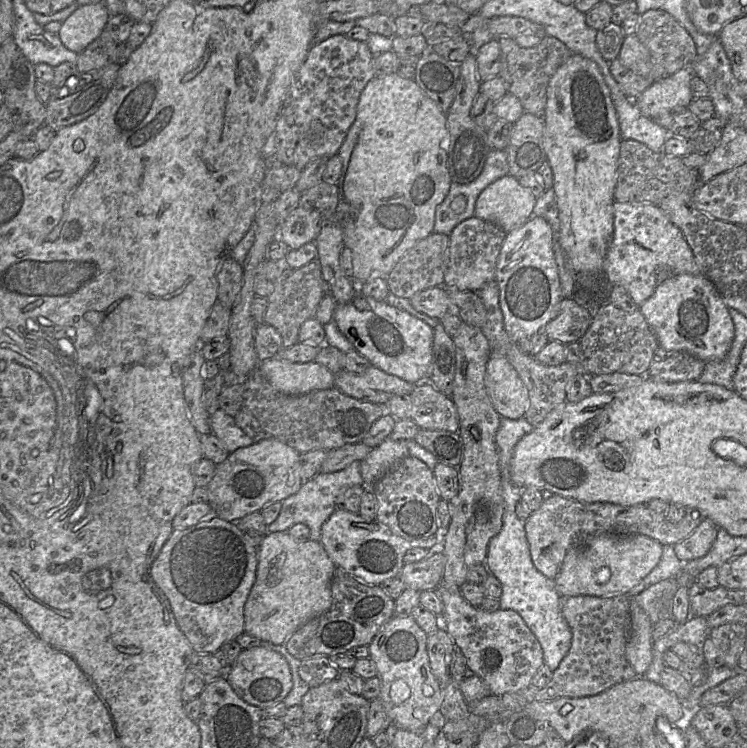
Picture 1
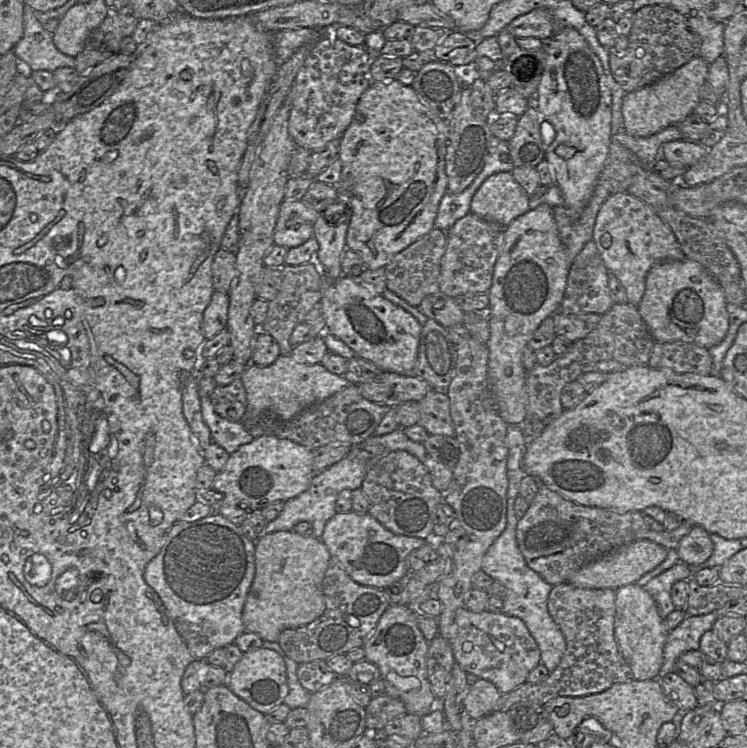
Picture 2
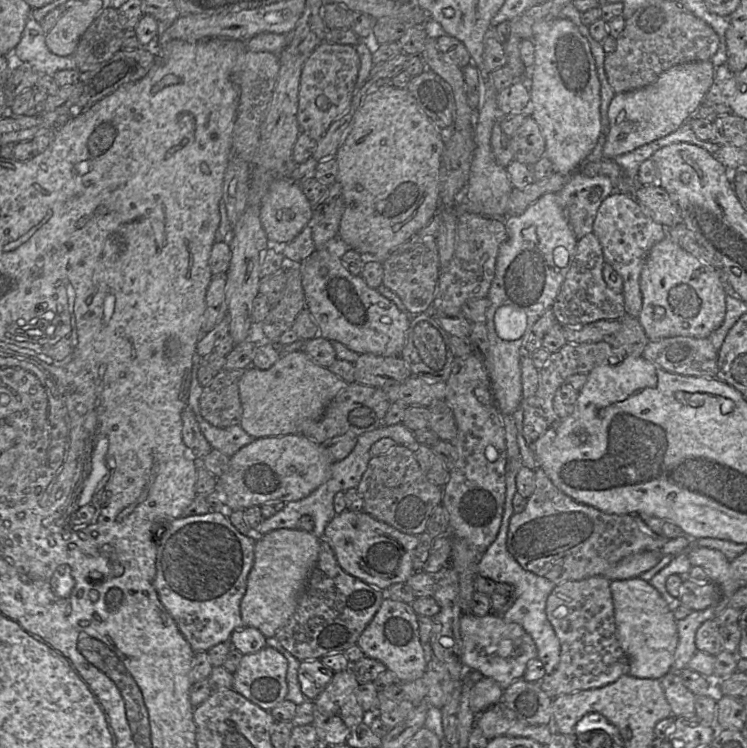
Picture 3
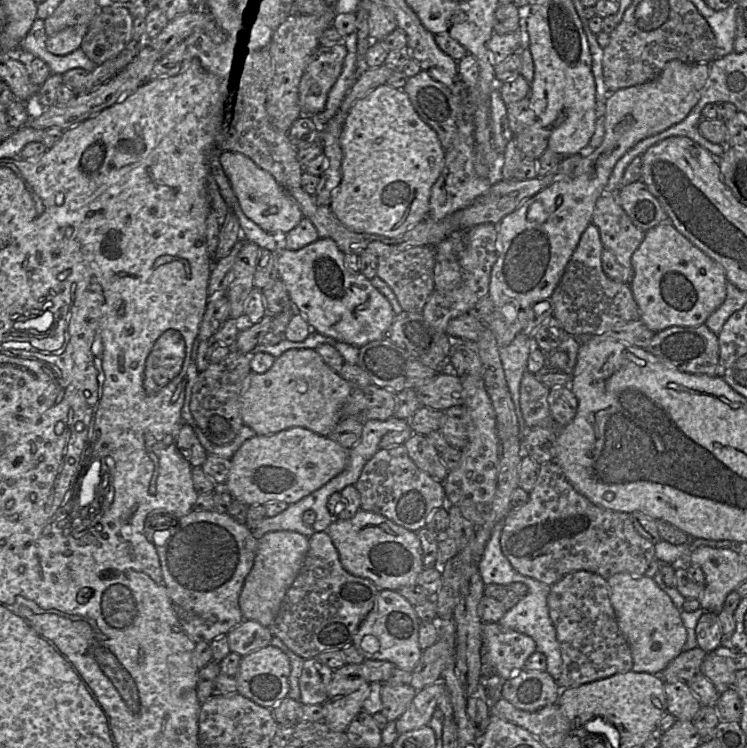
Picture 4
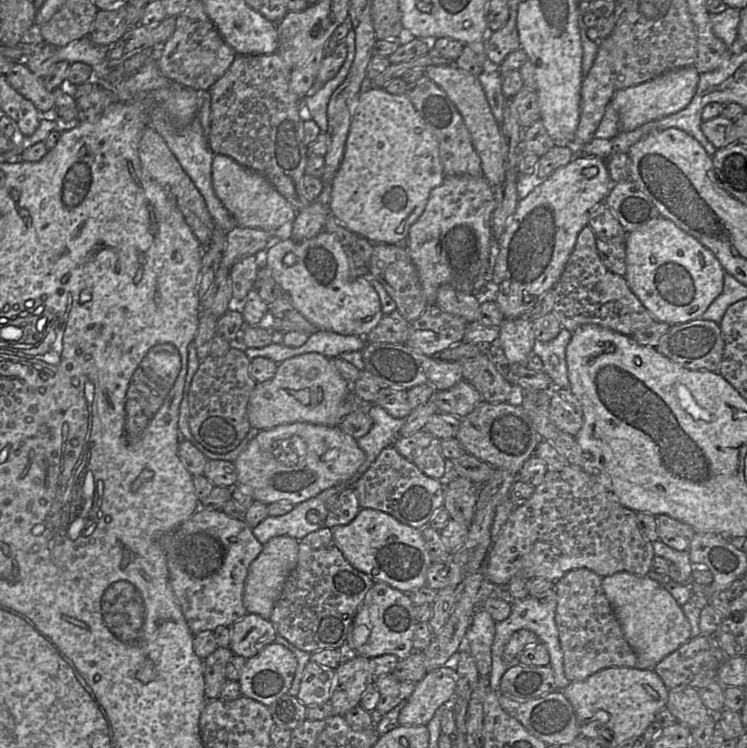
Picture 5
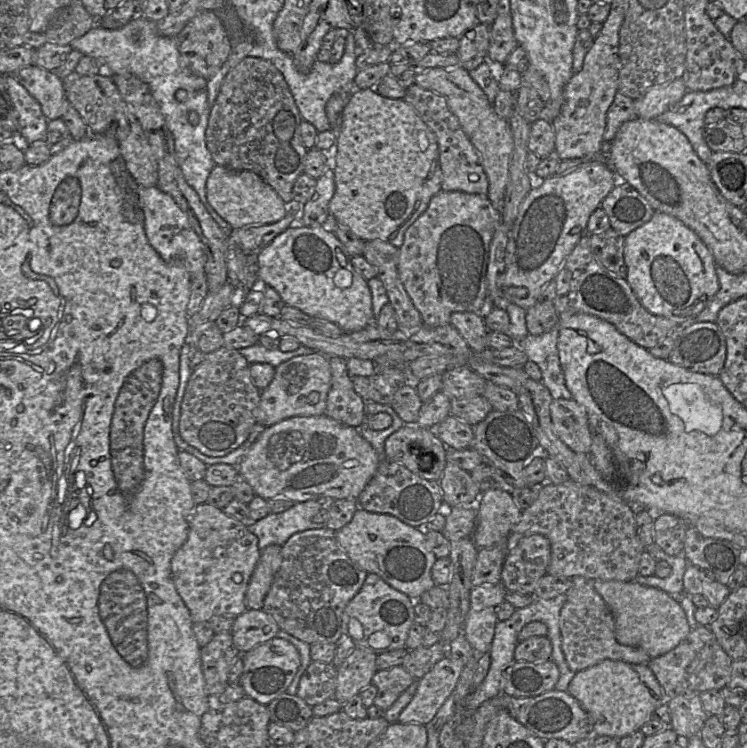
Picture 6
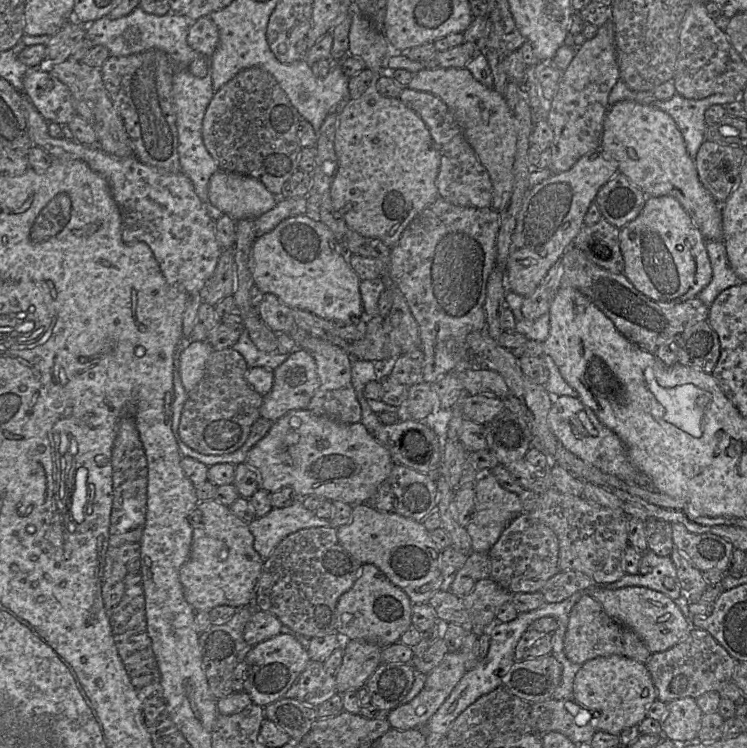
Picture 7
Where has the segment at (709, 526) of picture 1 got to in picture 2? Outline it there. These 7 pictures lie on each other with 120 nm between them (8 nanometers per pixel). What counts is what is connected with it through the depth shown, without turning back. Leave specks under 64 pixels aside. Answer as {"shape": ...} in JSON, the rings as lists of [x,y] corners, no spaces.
{"shape":[[[693,526],[682,538],[676,550],[681,562],[689,567],[697,567],[711,557],[714,544],[710,534],[703,527]]]}

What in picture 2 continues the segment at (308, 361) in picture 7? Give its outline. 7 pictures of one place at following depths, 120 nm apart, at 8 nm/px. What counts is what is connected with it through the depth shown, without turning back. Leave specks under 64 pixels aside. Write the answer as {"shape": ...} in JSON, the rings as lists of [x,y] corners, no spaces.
{"shape":[[[282,354],[266,367],[254,363],[247,365],[241,380],[247,394],[244,419],[276,418],[283,421],[294,418],[304,409],[349,385],[344,376],[328,371],[321,363],[299,363],[291,355]]]}

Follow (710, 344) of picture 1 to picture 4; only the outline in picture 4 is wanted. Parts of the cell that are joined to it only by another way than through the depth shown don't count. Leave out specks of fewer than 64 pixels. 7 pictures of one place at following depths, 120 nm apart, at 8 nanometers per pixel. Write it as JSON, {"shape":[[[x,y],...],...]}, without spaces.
{"shape":[[[669,222],[648,230],[632,255],[630,288],[640,312],[640,320],[657,333],[673,326],[697,327],[705,324],[726,298],[727,279],[723,268],[693,245]]]}

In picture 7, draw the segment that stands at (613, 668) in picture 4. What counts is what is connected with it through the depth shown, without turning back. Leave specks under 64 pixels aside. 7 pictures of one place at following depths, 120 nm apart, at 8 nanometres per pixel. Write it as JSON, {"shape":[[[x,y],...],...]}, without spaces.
{"shape":[[[586,593],[570,611],[564,635],[564,653],[571,662],[579,665],[597,657],[611,655],[624,656],[646,664],[651,655],[643,641],[632,630],[611,619],[602,605]]]}

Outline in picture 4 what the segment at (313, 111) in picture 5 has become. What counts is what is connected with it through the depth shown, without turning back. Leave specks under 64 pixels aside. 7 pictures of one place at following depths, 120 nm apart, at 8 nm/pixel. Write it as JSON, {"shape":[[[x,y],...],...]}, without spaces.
{"shape":[[[352,33],[345,37],[344,45],[347,48],[347,55],[344,59],[342,72],[328,94],[324,110],[312,116],[312,120],[320,128],[323,128],[335,116],[347,92],[356,80],[357,34]]]}

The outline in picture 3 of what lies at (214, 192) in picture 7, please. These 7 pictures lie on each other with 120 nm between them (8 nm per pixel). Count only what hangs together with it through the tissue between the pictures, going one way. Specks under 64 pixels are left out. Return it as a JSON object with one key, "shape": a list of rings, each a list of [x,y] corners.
{"shape":[[[290,178],[275,179],[260,206],[260,220],[269,243],[291,242],[309,225],[313,208],[300,185]]]}

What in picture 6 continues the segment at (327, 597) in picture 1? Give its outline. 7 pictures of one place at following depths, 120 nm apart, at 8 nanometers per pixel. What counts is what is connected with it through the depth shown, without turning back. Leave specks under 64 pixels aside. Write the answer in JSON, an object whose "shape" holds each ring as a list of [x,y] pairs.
{"shape":[[[269,545],[261,550],[245,594],[247,609],[261,610],[274,575],[281,565],[281,546]]]}

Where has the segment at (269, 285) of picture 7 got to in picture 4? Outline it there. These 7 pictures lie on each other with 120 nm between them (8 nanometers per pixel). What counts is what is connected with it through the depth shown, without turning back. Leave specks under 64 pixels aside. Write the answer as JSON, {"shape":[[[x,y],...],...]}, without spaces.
{"shape":[[[319,238],[314,243],[299,250],[281,247],[274,252],[277,252],[279,278],[286,286],[291,303],[296,312],[301,313],[306,318],[312,331],[358,348],[386,338],[387,331],[396,316],[391,304],[362,273],[352,274],[347,269],[344,263],[345,254],[334,240]]]}

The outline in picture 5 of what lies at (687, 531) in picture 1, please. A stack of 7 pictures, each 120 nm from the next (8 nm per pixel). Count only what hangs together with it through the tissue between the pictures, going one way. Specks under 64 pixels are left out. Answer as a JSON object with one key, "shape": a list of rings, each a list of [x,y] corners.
{"shape":[[[568,464],[560,471],[547,471],[543,481],[534,487],[533,494],[526,503],[513,509],[498,536],[493,539],[493,543],[488,551],[485,565],[485,578],[490,585],[506,585],[514,576],[520,576],[527,580],[544,578],[556,582],[568,572],[581,568],[589,569],[603,578],[618,572],[628,572],[638,576],[646,576],[647,573],[651,571],[652,560],[654,557],[655,554],[652,543],[645,539],[638,530],[636,524],[636,512],[610,499],[607,496],[605,489],[583,469]]]}

